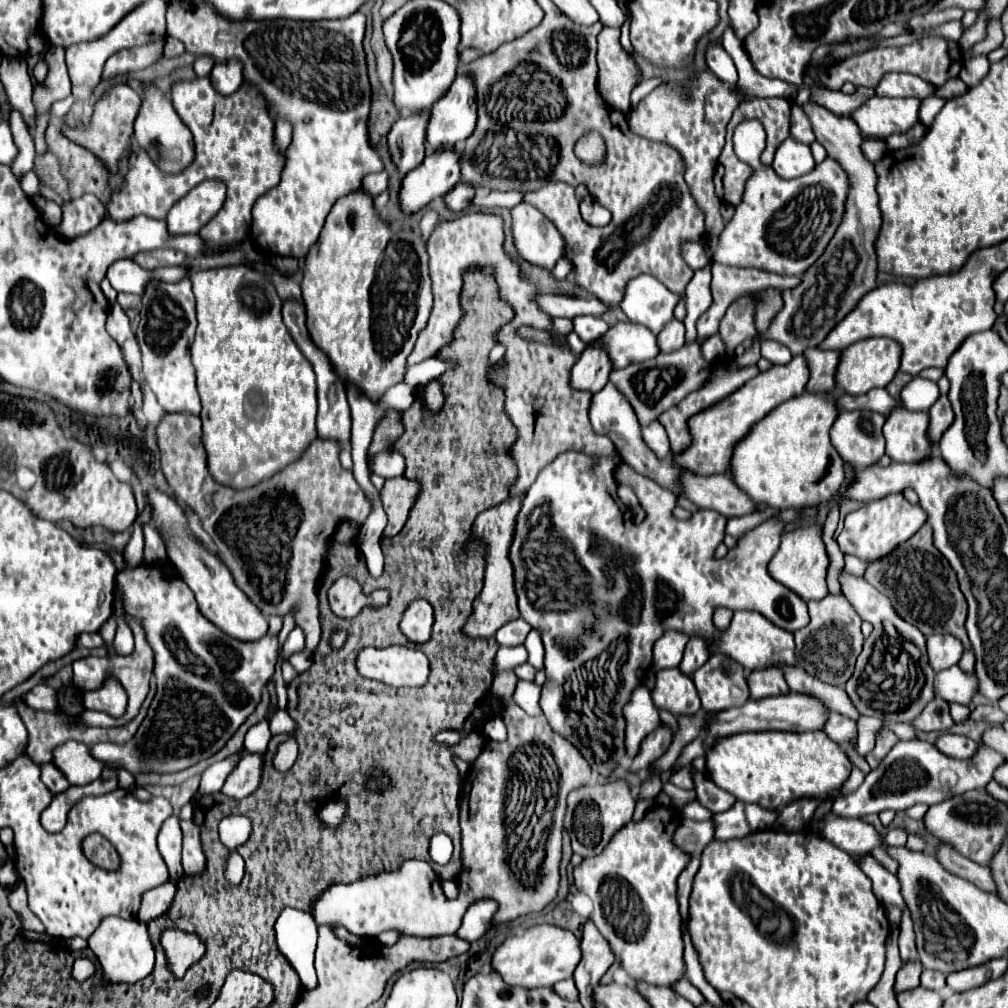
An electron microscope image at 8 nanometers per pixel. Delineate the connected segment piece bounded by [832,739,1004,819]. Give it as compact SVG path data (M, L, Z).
M900 741L880 763L878 769L872 769L864 783L850 795L838 797L832 805L832 813L838 817L864 817L868 813L880 813L884 809L902 811L916 803L942 803L944 799L950 799L954 795L960 795L964 791L986 787L986 783L992 779L994 769L1004 761L1004 757L996 751L990 751L990 747L980 745L980 751L972 759L958 761L952 757L946 757L940 753L934 745L926 741Z

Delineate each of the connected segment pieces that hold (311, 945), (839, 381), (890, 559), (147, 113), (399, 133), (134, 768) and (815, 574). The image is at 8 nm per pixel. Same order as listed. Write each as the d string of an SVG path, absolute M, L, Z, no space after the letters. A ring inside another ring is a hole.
M286 907L276 921L276 943L296 969L306 989L316 987L314 953L318 947L318 925L308 911Z
M874 337L852 343L840 353L840 363L836 367L836 391L848 395L864 395L874 387L886 387L900 365L900 345L892 339Z
M924 523L924 527L920 527L912 539L908 539L908 543L896 547L892 555L886 555L880 559L880 563L870 563L864 579L880 593L888 595L896 611L900 611L900 617L908 619L908 623L916 623L924 635L952 633L964 643L966 649L970 649L964 627L968 605L962 591L958 589L954 569L932 543L932 527L928 523Z
M152 85L146 87L144 103L142 103L140 115L136 117L134 139L136 139L136 145L148 153L152 163L162 173L178 175L178 173L182 173L188 167L188 163L192 163L192 157L194 157L194 137L192 137L190 129L186 127L186 123L180 119L180 115L172 107L170 97L166 97L162 91L154 89Z
M422 113L400 117L388 133L388 151L396 157L396 167L400 175L422 163L426 155L426 117Z
M138 565L118 573L118 585L124 595L126 613L140 621L146 639L154 651L154 675L156 675L156 695L142 721L138 733L126 743L98 743L92 747L92 755L100 761L120 765L132 775L140 773L178 773L196 765L202 759L212 757L224 747L224 743L234 735L234 731L246 721L254 711L264 685L270 681L278 659L278 635L266 633L258 641L238 641L222 633L214 623L210 623L198 609L194 593L184 583L182 577L168 577L164 567Z
M800 525L794 531L788 531L782 535L782 543L774 553L768 569L776 581L790 587L796 595L808 601L808 599L822 599L828 593L826 589L828 563L830 561L826 553L826 545L822 541L822 525L808 525L808 527Z

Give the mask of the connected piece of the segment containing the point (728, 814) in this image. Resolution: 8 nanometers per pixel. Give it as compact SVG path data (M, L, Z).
M736 801L728 811L714 815L716 837L714 839L734 839L750 833L750 825L744 815L744 803Z

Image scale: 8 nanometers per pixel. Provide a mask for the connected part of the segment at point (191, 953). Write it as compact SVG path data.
M166 929L162 931L162 947L166 951L168 967L174 976L182 978L188 968L200 961L206 951L206 943L196 933L180 931L180 929Z

